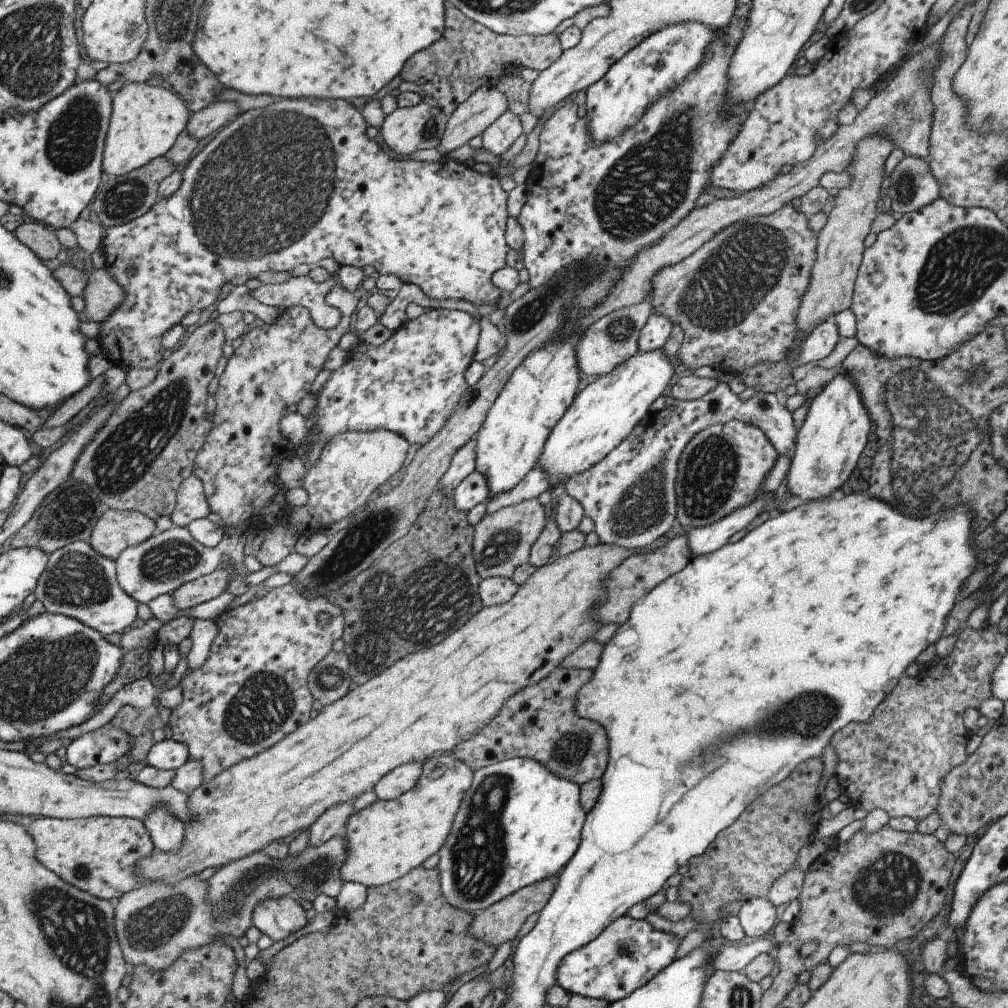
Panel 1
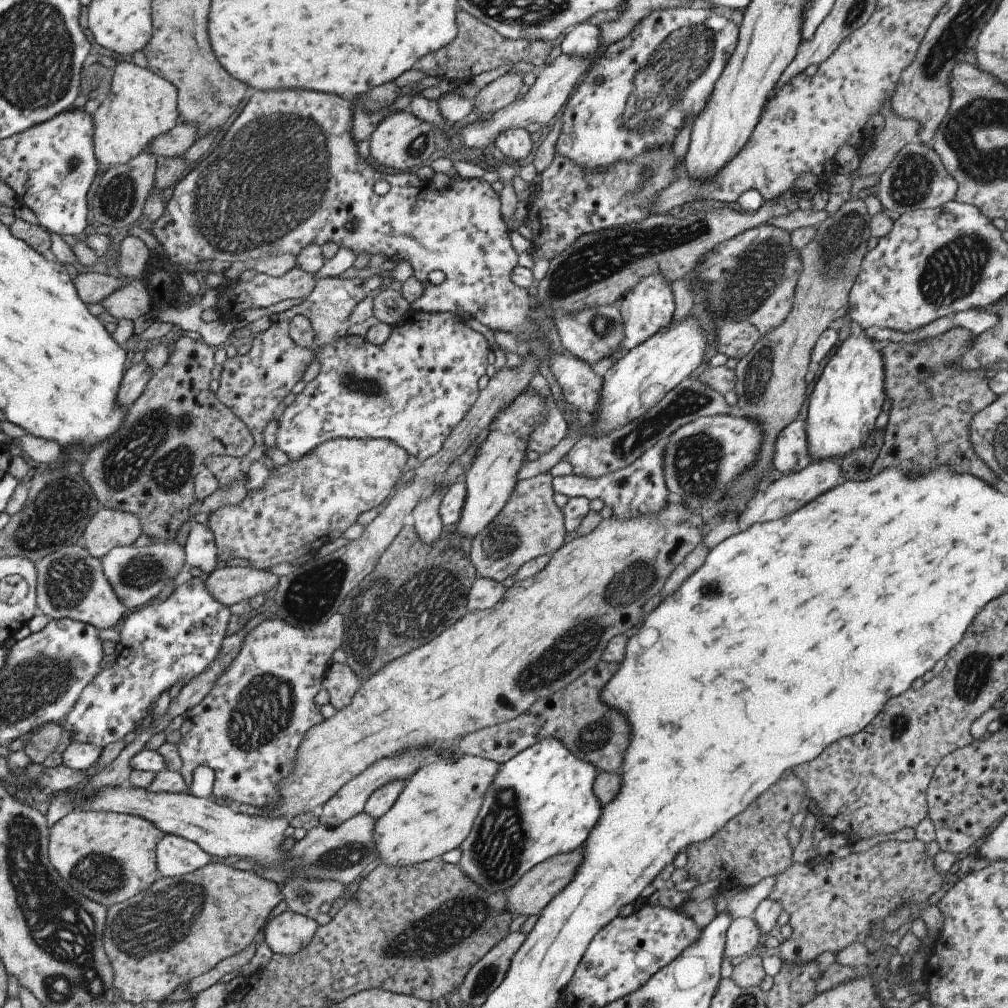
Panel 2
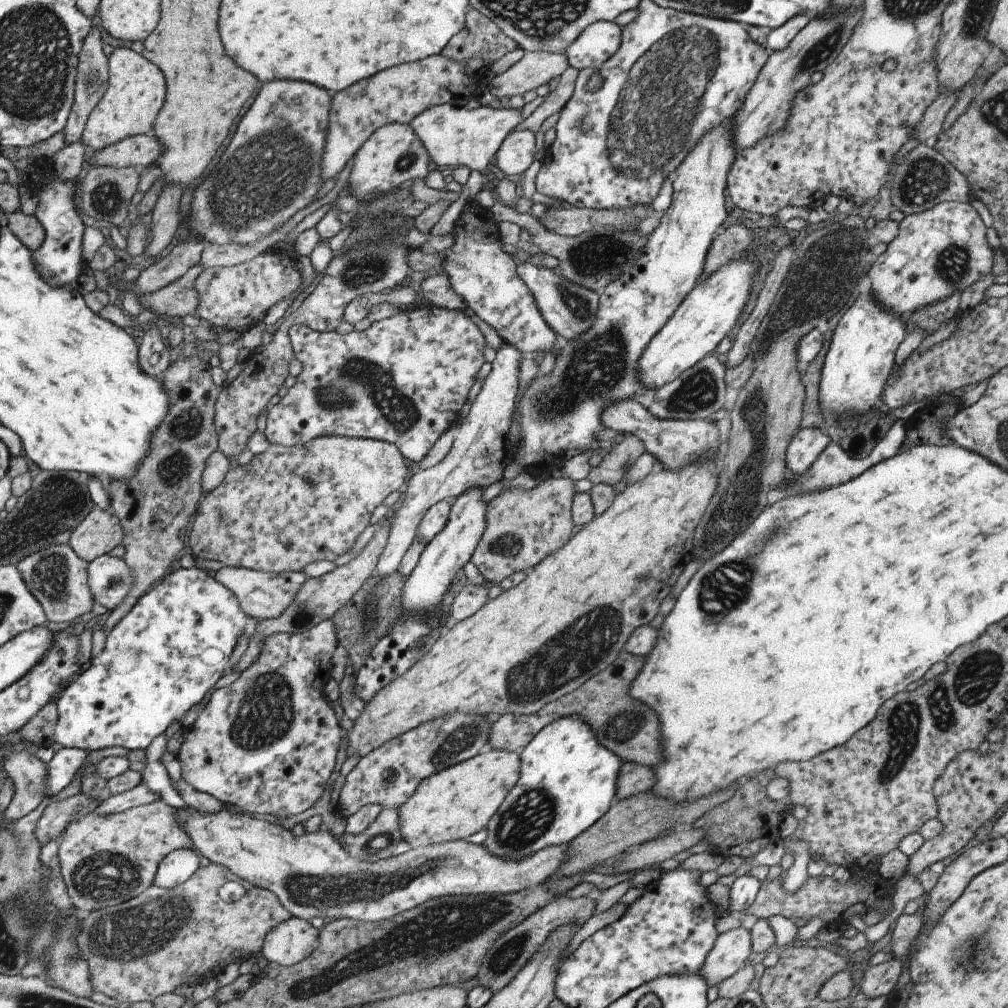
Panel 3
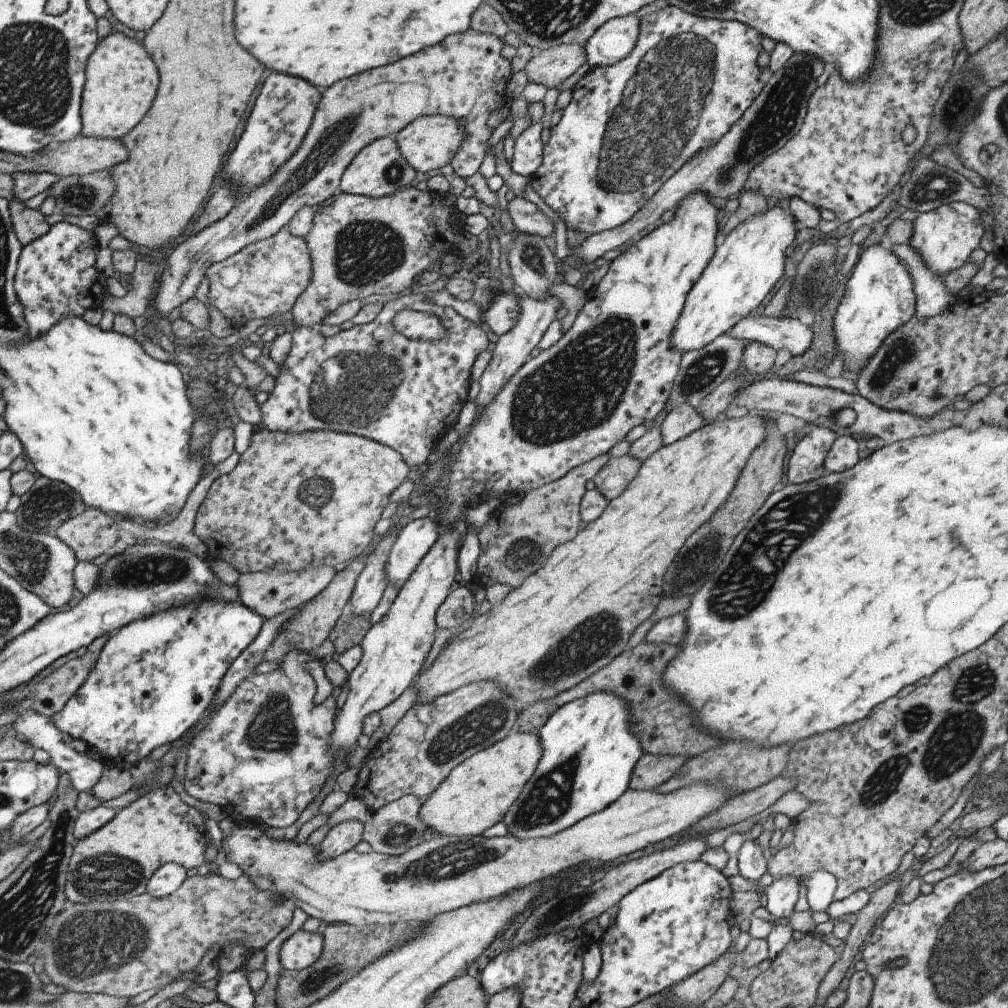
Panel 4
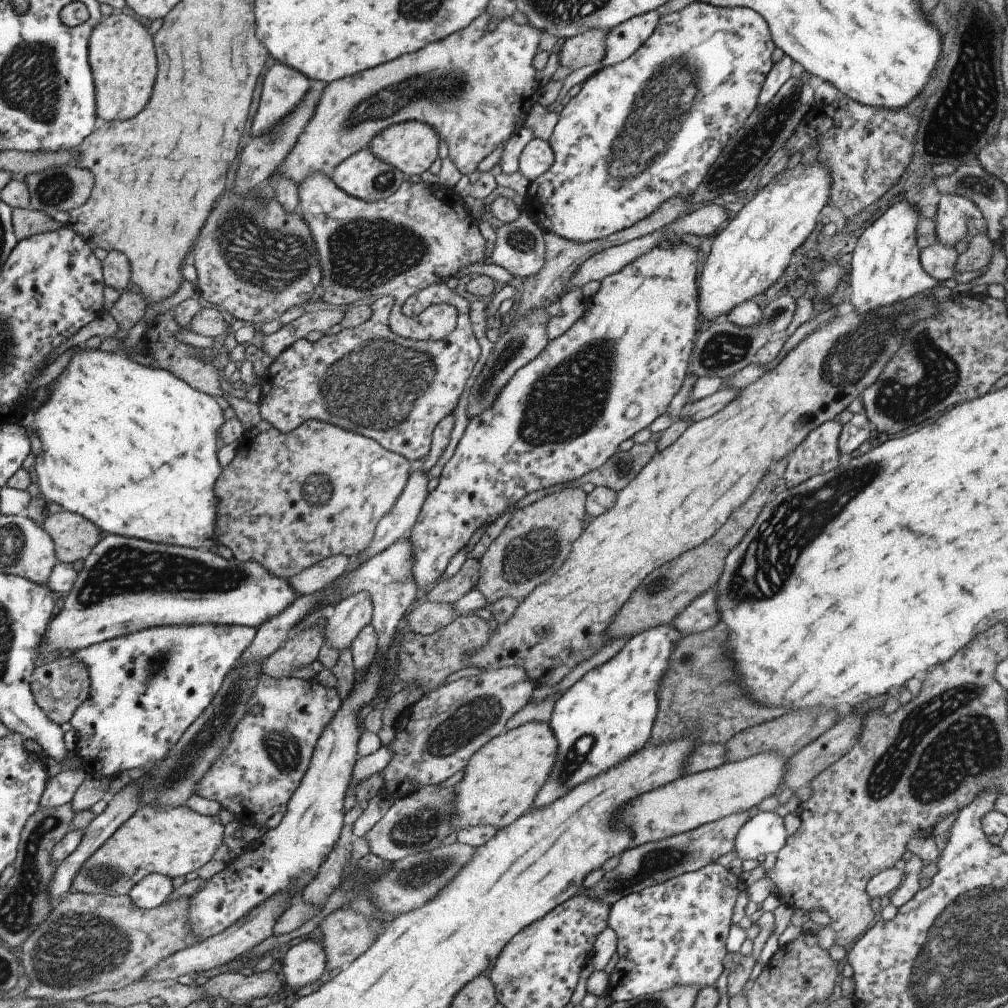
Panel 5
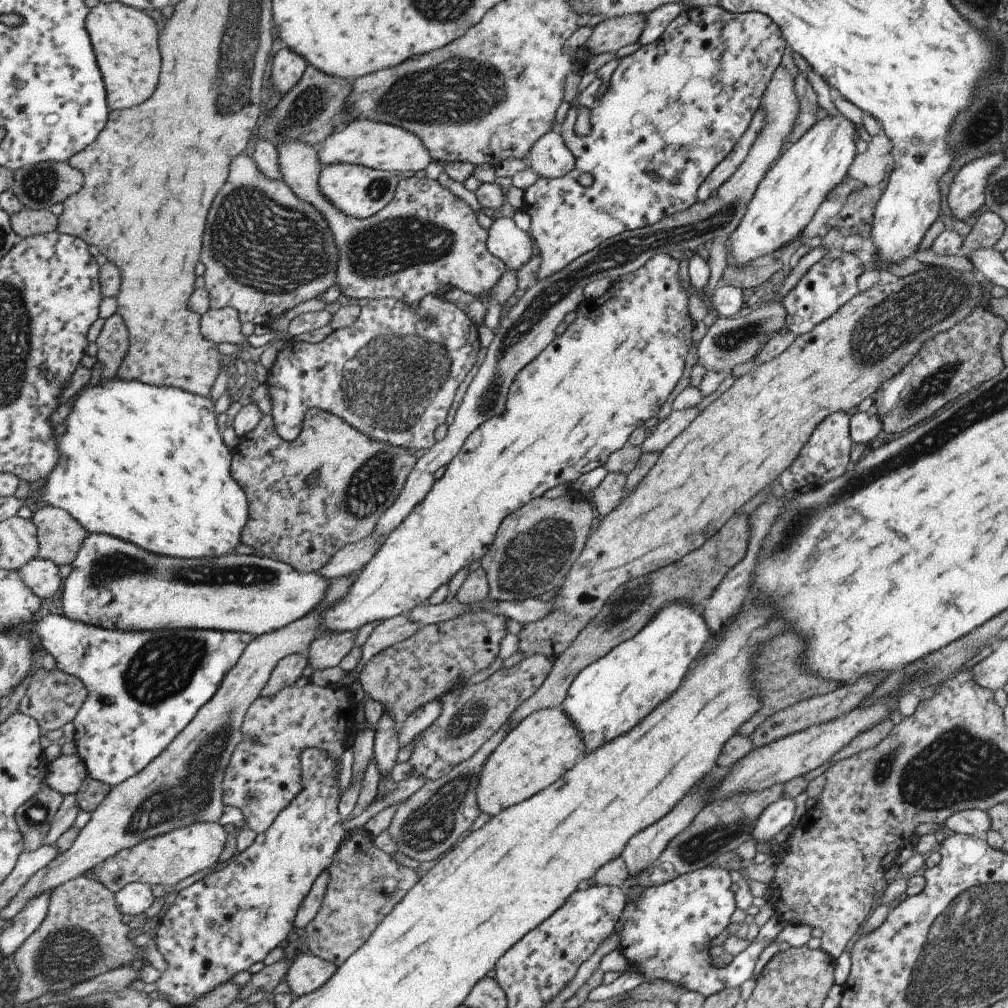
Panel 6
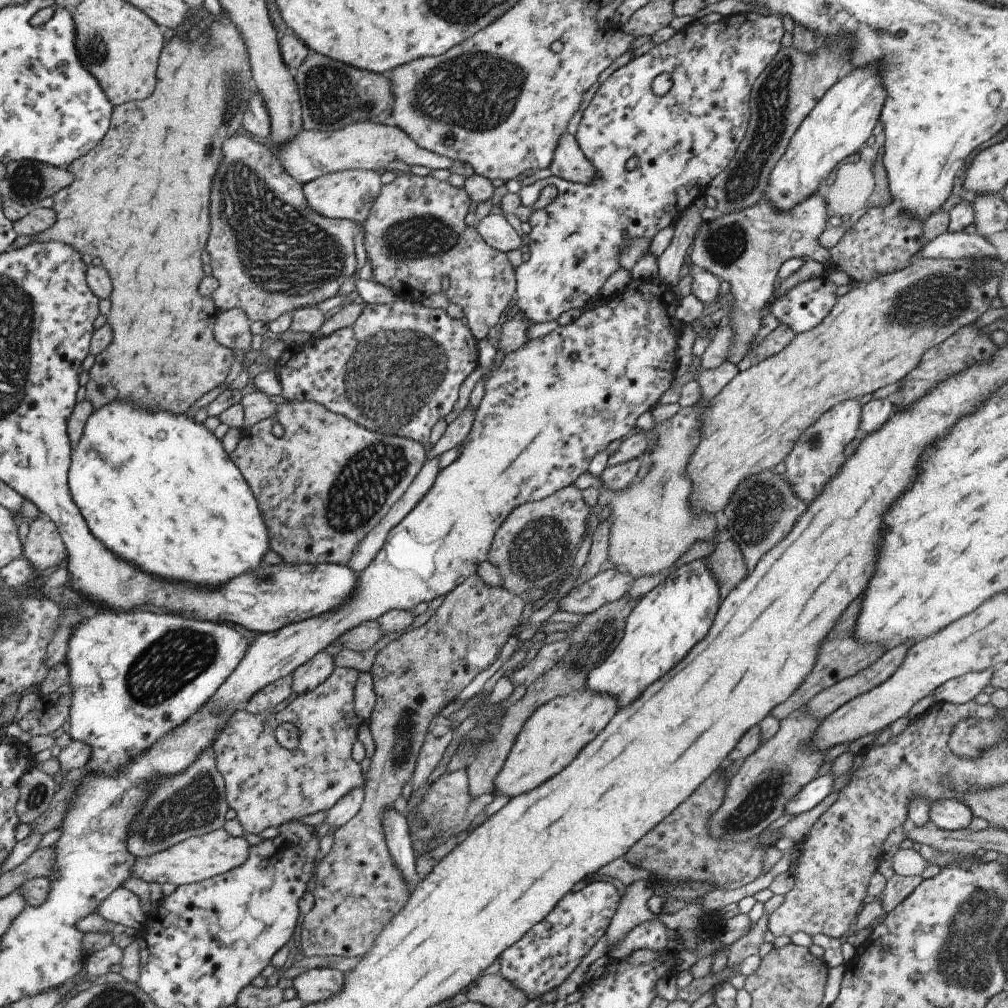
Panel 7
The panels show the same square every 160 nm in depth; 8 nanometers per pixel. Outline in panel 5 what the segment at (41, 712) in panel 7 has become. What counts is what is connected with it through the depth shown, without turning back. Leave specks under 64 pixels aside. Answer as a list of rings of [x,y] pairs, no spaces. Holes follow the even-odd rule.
[[[75,657],[55,659],[49,664],[37,666],[29,679],[35,704],[57,725],[67,722],[72,712],[87,698],[90,680],[85,664]]]

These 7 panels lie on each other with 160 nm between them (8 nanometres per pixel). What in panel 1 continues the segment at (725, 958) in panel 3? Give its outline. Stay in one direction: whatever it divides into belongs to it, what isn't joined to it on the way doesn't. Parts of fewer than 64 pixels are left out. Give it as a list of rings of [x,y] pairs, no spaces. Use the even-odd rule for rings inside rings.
[[[755,897],[742,901],[736,915],[745,939],[751,941],[770,934],[778,919],[774,904],[767,897]]]

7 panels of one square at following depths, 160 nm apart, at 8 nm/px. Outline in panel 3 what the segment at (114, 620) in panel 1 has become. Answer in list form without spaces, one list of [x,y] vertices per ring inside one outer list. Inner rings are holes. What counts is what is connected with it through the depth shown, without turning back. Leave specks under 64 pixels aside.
[[[68,544],[48,545],[23,557],[15,566],[27,590],[41,605],[49,622],[71,622],[73,618],[89,612],[95,605],[88,585],[88,562],[79,558]]]

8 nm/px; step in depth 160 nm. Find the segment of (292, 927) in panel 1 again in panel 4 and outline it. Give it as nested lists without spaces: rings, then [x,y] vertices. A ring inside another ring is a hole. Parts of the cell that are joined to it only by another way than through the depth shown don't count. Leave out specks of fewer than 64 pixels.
[[[320,930],[318,932],[303,932],[291,934],[279,948],[279,963],[282,969],[295,973],[317,962],[323,949]]]

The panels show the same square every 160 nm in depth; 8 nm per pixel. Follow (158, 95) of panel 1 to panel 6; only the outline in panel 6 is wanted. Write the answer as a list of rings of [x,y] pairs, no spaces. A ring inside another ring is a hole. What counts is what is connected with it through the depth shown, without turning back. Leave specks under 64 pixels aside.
[[[99,2],[89,9],[84,27],[102,78],[106,105],[111,110],[121,110],[145,102],[153,94],[159,74],[157,28],[153,19],[145,11],[135,10],[126,4]]]

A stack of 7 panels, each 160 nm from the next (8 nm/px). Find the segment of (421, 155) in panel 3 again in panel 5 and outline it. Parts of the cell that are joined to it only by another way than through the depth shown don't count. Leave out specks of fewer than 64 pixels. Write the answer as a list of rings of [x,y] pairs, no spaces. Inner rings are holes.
[[[367,147],[340,162],[330,176],[338,189],[367,202],[387,198],[405,178],[400,170],[379,160]]]

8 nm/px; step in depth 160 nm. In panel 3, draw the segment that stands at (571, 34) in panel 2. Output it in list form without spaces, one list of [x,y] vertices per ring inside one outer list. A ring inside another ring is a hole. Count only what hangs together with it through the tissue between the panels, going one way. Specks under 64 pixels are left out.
[[[595,21],[588,24],[562,52],[568,66],[575,70],[597,68],[617,50],[620,30],[621,27],[613,21]]]

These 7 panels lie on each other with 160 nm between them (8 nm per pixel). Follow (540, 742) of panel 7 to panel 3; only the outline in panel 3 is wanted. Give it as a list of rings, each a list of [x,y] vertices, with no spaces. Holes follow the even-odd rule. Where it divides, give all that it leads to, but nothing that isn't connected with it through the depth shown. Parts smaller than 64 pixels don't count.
[[[485,748],[475,756],[445,767],[443,770],[421,779],[412,792],[412,796],[409,795],[405,802],[395,808],[398,816],[398,832],[401,839],[411,849],[416,849],[427,845],[458,841],[475,834],[475,832],[484,828],[485,823],[497,810],[507,792],[512,789],[517,780],[519,769],[518,753]]]

